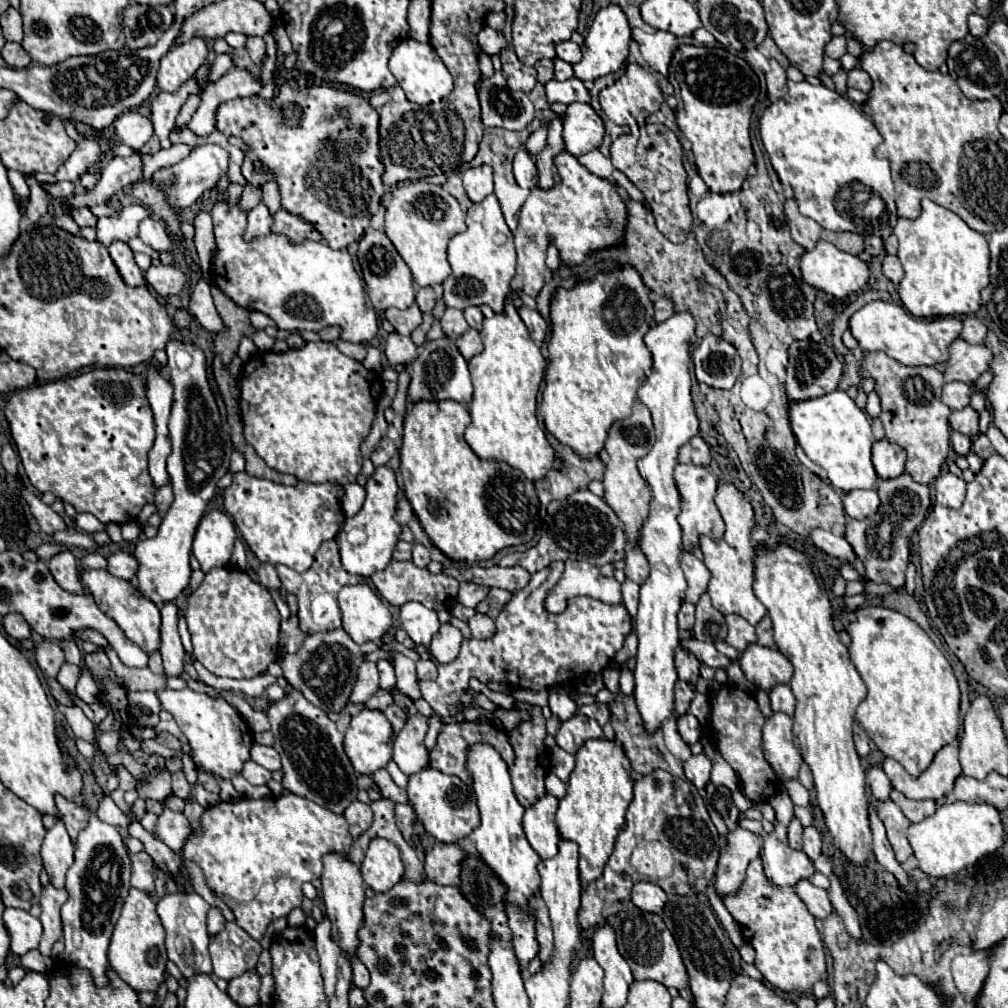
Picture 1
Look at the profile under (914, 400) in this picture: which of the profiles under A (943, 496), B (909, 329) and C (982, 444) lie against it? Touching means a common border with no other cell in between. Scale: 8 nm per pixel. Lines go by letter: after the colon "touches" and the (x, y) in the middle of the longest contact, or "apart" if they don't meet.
A: touches (938, 477)
B: touches (897, 359)
C: apart

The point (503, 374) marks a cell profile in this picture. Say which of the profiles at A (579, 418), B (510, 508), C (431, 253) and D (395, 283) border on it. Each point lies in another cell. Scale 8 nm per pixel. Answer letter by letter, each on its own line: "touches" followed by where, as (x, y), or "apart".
A: touches (539, 418)
B: touches (488, 459)
C: apart
D: apart

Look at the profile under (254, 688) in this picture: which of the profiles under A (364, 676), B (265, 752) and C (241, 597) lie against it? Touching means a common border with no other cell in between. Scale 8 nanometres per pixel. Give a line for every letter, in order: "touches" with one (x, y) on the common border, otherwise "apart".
A: apart
B: apart
C: touches (225, 676)

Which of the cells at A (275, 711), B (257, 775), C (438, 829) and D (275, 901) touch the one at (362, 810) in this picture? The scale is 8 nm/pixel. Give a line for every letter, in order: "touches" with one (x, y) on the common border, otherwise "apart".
A: touches (348, 805)
B: apart
C: apart
D: touches (348, 826)

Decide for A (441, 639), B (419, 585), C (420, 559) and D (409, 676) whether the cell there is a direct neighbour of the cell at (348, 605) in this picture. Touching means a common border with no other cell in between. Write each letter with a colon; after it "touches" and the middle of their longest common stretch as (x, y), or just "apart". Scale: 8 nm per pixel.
A: apart
B: touches (379, 594)
C: apart
D: apart

